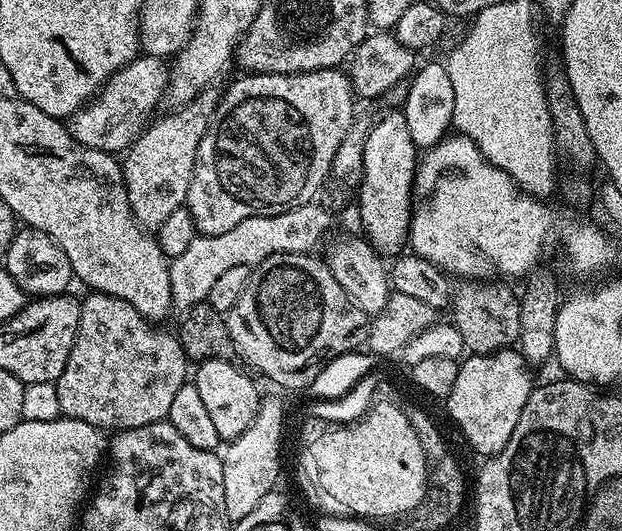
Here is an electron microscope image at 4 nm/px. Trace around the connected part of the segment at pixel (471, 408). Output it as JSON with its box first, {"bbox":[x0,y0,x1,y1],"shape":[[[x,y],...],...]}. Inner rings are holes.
{"bbox":[447,349,535,456],"shape":[[[516,349],[500,350],[495,354],[469,354],[458,365],[455,388],[447,399],[449,414],[473,450],[484,456],[498,454],[511,440],[515,424],[519,424],[523,404],[535,385],[533,371]]]}

